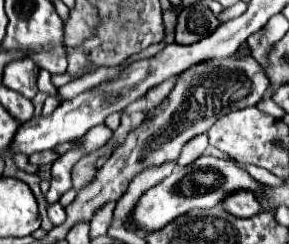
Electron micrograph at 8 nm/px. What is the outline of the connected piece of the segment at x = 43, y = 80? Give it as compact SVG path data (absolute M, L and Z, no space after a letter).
M40 71L40 75L38 75L38 89L42 91L42 93L46 93L46 95L58 95L58 87L54 87L52 85L52 81L50 81L50 73L48 71Z

